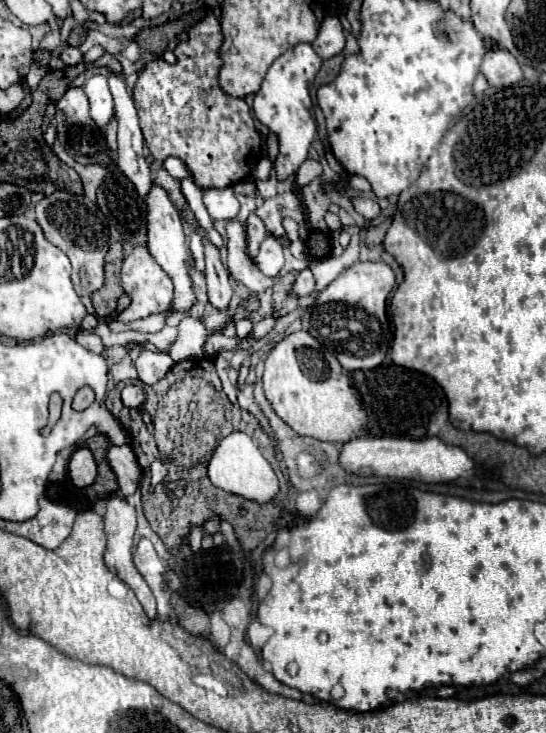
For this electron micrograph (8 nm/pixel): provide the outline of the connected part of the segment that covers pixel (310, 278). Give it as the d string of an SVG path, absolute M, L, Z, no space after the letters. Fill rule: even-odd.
M306 268L306 270L302 270L300 274L298 274L298 278L294 280L294 284L292 284L292 288L294 288L294 294L296 296L308 296L312 290L314 290L314 274L312 274L312 270L310 268Z

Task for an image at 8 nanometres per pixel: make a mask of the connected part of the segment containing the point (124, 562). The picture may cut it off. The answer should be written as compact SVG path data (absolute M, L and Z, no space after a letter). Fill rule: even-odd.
M112 494L106 504L108 504L108 510L104 514L104 532L108 536L108 544L106 544L106 552L104 552L104 562L106 562L110 572L114 572L122 582L126 582L134 590L134 594L140 600L146 616L150 620L156 620L156 600L154 600L154 596L150 596L148 584L144 582L144 578L140 576L140 572L136 570L136 566L132 562L132 546L134 546L134 532L136 532L136 512L126 500L120 500L116 494Z

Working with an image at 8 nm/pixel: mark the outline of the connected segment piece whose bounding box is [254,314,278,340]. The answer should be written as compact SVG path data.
M268 314L266 318L262 318L256 326L254 326L254 338L258 340L258 338L264 338L268 332L272 332L274 330L274 326L276 326L276 316L272 316L272 314Z

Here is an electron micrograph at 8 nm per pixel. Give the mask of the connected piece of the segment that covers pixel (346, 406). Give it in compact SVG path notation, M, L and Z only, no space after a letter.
M300 330L280 340L264 364L264 392L276 414L300 436L344 444L364 434L366 408L336 356Z

